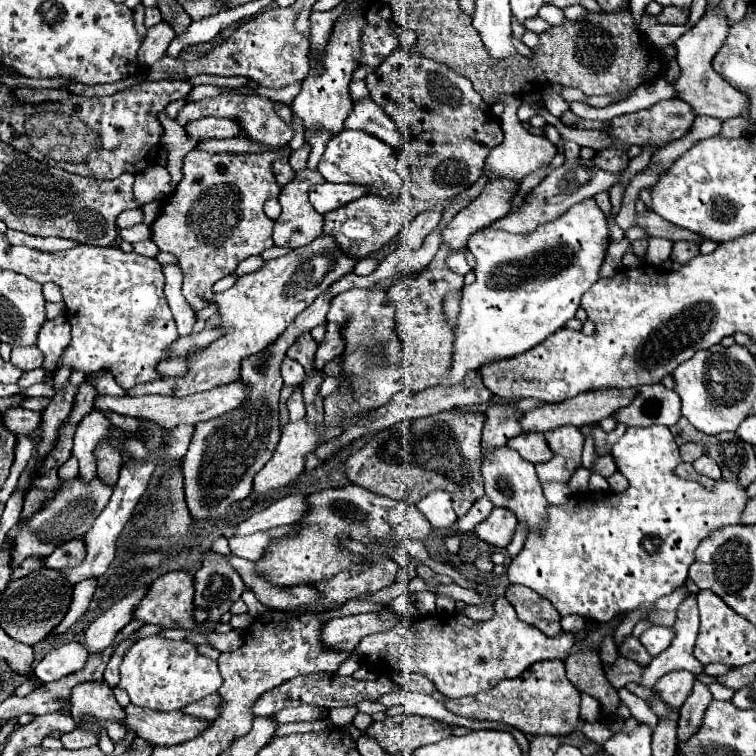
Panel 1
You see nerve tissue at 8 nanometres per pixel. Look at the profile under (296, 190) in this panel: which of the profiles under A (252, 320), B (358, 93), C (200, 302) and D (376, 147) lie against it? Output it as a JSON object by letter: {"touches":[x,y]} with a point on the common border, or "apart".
{"A":{"touches":[307,244]},"B":"apart","C":{"touches":[272,233]},"D":{"touches":[321,174]}}

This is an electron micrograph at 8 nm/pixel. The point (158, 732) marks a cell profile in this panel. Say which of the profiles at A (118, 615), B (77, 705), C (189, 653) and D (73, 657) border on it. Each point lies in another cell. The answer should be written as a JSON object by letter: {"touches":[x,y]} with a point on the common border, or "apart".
{"A":"apart","B":{"touches":[124,716]},"C":{"touches":[155,710]},"D":"apart"}

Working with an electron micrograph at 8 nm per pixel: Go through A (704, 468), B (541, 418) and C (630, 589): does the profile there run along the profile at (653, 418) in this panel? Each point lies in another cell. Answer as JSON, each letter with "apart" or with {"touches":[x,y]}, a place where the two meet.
{"A":"apart","B":{"touches":[630,403]},"C":{"touches":[650,425]}}

